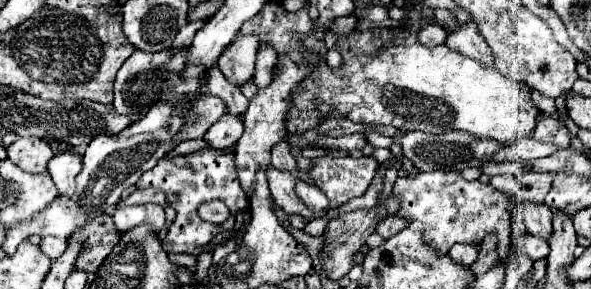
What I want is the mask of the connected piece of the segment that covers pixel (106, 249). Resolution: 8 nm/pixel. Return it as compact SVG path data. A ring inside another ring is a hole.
M107 214L87 224L85 234L87 234L85 248L83 248L83 254L79 254L75 268L85 272L95 272L101 266L101 262L111 254L121 234L115 230L113 220Z

